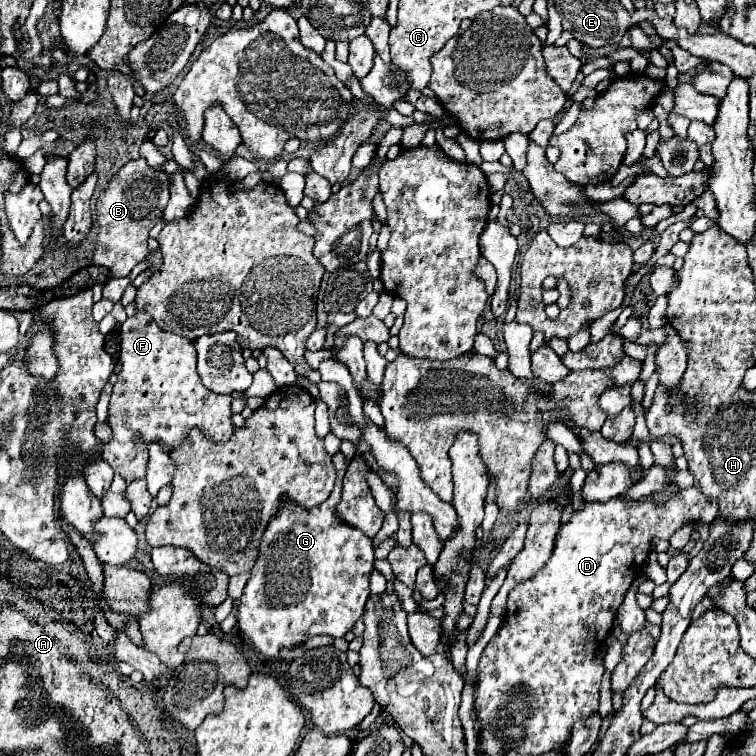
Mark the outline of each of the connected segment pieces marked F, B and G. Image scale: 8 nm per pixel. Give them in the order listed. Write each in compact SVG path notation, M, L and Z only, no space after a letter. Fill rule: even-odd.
M136 313L134 317L128 317L122 327L120 327L120 373L118 381L112 391L110 399L110 411L106 423L112 427L114 437L102 445L102 459L116 471L120 473L128 483L134 479L146 477L146 457L148 457L148 445L150 443L164 443L170 449L176 449L184 443L188 437L188 431L198 429L206 439L212 443L220 443L230 439L234 433L234 423L232 423L232 411L230 395L218 395L212 393L202 385L196 373L196 351L194 343L186 337L180 337L176 333L160 331L158 325L150 319L146 313ZM136 435L142 437L142 443L136 441Z
M136 159L126 163L122 171L102 189L98 201L96 201L96 223L100 227L98 233L98 243L96 243L96 253L94 253L94 265L102 265L110 271L112 277L128 277L132 267L138 265L146 253L148 253L148 233L156 225L156 221L162 217L164 207L168 203L168 175L164 171L148 167L146 159Z
M342 453L334 455L334 467L336 485L324 503L312 509L304 509L286 501L282 503L282 511L278 511L278 515L264 531L258 561L252 567L252 577L246 583L238 605L238 627L266 657L278 657L280 649L300 647L304 641L316 635L344 637L360 619L364 603L370 595L368 579L372 573L374 545L362 531L336 521L336 505L340 503L342 479L348 467Z

